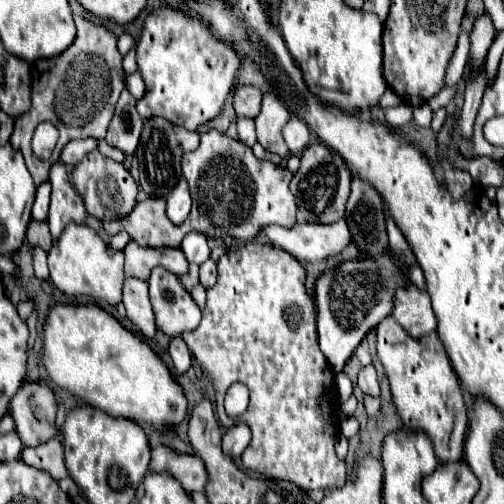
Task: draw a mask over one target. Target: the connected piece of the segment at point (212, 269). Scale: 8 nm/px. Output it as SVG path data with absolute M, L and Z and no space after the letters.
M210 258L204 264L200 264L200 284L204 288L210 288L216 284L216 262L212 262Z

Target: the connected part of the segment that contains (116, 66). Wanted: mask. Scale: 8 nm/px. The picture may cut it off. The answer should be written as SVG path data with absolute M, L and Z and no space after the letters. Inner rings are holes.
M76 16L74 22L78 34L74 42L64 50L64 54L36 60L32 64L32 108L24 116L16 118L14 134L10 138L12 146L22 150L24 162L36 184L48 180L52 164L58 162L62 148L70 140L88 136L102 140L106 136L110 118L114 114L114 106L118 102L120 92L124 90L126 76L122 70L122 54L116 48L116 36L104 26L96 26L84 20L82 16ZM44 120L52 122L58 128L60 138L56 142L52 156L48 160L38 160L30 150L30 140L36 124Z

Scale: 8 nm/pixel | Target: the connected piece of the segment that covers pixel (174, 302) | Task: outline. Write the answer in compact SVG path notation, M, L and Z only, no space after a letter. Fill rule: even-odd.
M158 266L152 270L148 286L158 330L174 338L198 326L202 312L192 302L192 296L184 290L176 274Z

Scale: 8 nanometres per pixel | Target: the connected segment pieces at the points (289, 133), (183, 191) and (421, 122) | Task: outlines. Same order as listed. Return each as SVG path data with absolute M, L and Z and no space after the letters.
M294 116L286 122L282 134L284 134L284 140L286 140L288 148L290 148L290 154L300 154L310 142L308 126L300 118L294 118Z
M182 178L182 182L178 182L178 186L166 196L166 216L174 222L174 224L182 224L188 214L190 214L190 192L188 192L188 184Z
M427 105L411 107L415 123L421 127L430 128L432 120L432 109Z

